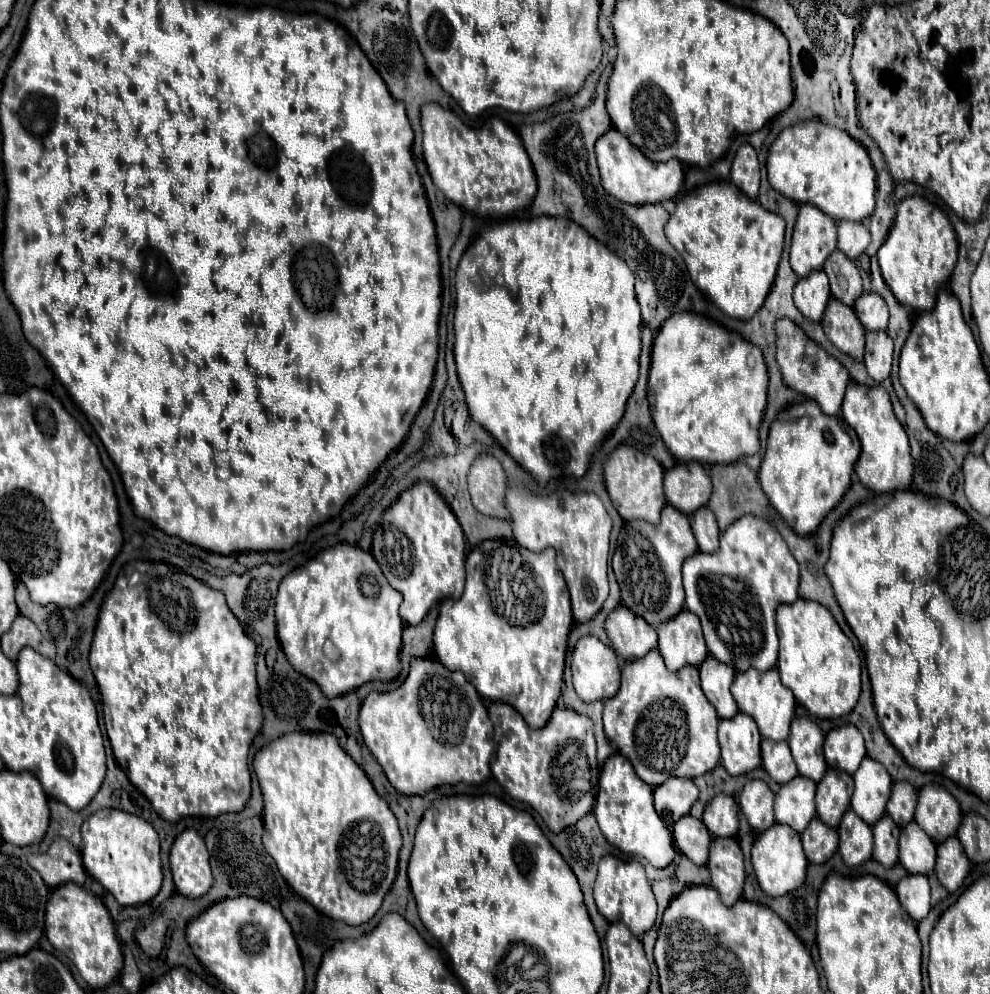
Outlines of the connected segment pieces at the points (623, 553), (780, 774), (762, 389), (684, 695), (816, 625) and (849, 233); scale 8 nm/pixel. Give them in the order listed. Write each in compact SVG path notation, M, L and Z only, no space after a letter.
M666 504L662 510L662 520L658 526L650 526L644 520L626 522L614 552L612 568L622 590L622 602L640 614L652 626L666 622L684 608L684 586L682 586L682 562L698 550L696 538L692 538L692 528L688 516Z
M768 738L762 740L762 766L770 774L770 778L778 784L790 782L798 770L792 762L792 754L788 750L788 742L772 742Z
M672 314L654 338L648 376L650 414L666 448L678 462L730 464L740 456L754 456L760 448L758 428L766 408L766 390L768 374L762 352L738 332L732 336L726 328L700 314Z
M654 648L646 656L628 660L622 668L622 684L614 698L604 702L604 732L624 754L640 780L648 786L668 778L698 778L720 760L718 714L700 688L696 666L670 672L662 654Z
M796 600L776 608L780 638L778 672L794 692L794 698L818 718L840 718L848 714L860 696L860 658L850 638L836 626L832 614L818 602Z
M840 220L838 222L838 248L852 260L856 260L870 244L868 228L862 222Z

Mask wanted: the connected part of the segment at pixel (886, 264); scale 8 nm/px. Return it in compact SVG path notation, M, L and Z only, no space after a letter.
M910 196L896 204L894 226L878 250L878 264L886 284L900 304L920 312L932 310L936 292L940 284L950 278L956 258L958 238L942 210L930 204L924 196Z

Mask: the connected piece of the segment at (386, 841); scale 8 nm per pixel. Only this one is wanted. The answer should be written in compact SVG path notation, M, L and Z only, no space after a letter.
M328 732L282 734L256 752L254 770L264 796L262 842L284 880L322 914L350 926L368 922L382 906L384 894L396 878L402 838L392 810L376 794L364 770L342 750L336 736Z

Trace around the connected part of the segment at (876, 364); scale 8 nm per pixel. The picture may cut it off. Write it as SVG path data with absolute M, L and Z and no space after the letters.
M866 330L866 350L864 364L874 382L882 382L890 376L894 356L894 340L886 330Z

